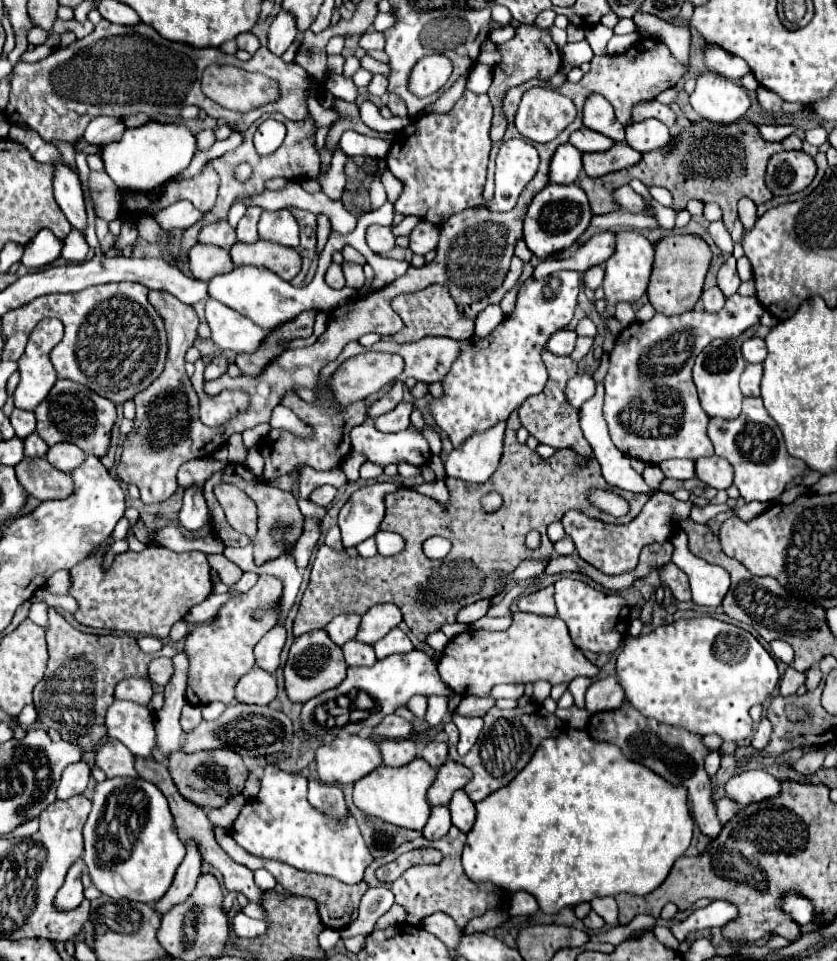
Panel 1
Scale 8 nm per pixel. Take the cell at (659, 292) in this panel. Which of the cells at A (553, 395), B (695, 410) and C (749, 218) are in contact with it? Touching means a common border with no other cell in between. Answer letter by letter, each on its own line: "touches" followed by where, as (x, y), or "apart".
A: apart
B: touches (673, 315)
C: apart

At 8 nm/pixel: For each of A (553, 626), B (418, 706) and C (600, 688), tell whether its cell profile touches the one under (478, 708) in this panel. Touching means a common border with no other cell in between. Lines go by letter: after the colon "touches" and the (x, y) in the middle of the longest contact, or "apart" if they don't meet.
A: touches (475, 696)
B: apart
C: apart

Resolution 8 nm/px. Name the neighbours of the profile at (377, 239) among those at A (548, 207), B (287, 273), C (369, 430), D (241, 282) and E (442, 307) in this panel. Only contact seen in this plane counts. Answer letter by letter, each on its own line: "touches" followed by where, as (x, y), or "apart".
A: apart
B: apart
C: apart
D: touches (365, 237)
E: apart

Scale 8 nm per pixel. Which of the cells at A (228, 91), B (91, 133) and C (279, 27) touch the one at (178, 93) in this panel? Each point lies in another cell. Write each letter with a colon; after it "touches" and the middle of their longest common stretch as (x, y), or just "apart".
A: touches (244, 70)
B: touches (97, 116)
C: touches (272, 51)

